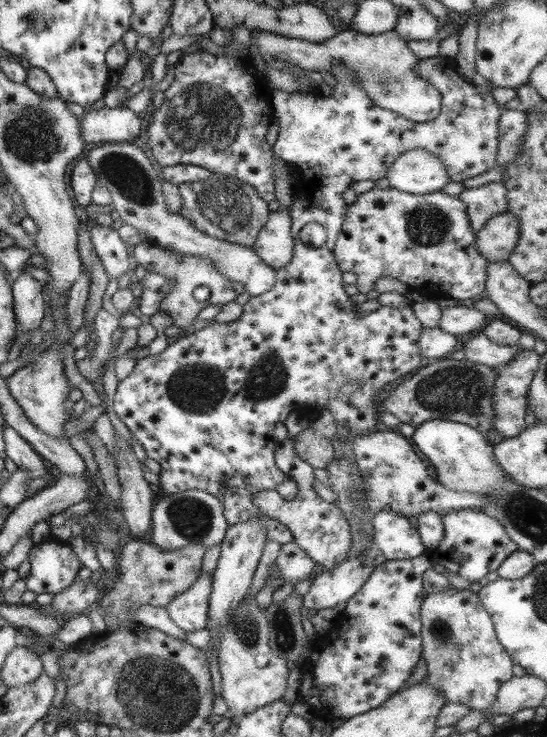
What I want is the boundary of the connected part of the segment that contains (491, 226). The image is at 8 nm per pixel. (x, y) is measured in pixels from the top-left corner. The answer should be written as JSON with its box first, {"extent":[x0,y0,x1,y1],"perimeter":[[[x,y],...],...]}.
{"extent":[474,210,519,261],"perimeter":[[[505,210],[489,218],[474,235],[477,252],[486,261],[507,261],[519,238],[518,222]]]}

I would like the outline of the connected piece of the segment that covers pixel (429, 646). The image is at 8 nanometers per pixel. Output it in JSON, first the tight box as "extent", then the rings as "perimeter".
{"extent":[419,586,513,711],"perimeter":[[[452,586],[443,592],[429,593],[421,602],[419,618],[422,638],[421,657],[425,660],[427,671],[423,681],[436,690],[437,696],[443,695],[446,703],[464,704],[471,710],[485,711],[494,703],[499,687],[512,677],[513,664],[511,657],[496,639],[491,618],[480,604],[477,593],[469,589],[458,590]]]}

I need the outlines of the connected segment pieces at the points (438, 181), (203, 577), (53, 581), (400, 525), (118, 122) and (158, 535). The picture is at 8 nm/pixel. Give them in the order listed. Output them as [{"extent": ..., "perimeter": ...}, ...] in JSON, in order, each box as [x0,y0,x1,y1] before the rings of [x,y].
[{"extent":[384,149,450,195],"perimeter":[[[425,149],[402,152],[384,177],[389,187],[414,195],[439,191],[450,181],[442,159]]]},{"extent":[165,570,210,632],"perimeter":[[[201,570],[197,580],[165,607],[169,620],[172,620],[183,632],[207,628],[210,592],[210,576]]]},{"extent":[25,537,81,594],"perimeter":[[[54,537],[32,545],[25,560],[30,566],[25,588],[35,594],[61,592],[77,580],[76,573],[81,568],[71,548]]]},{"extent":[371,512,425,560],"perimeter":[[[393,512],[371,515],[373,540],[386,560],[411,559],[425,552],[412,520]]]},{"extent":[79,107,141,144],"perimeter":[[[123,107],[87,110],[79,120],[79,133],[84,144],[131,143],[139,135],[141,119],[137,112]]]},{"extent":[149,490,228,551],"perimeter":[[[195,490],[155,499],[150,516],[149,542],[153,542],[161,551],[179,551],[195,544],[207,551],[223,541],[228,528],[219,501],[205,492]]]}]

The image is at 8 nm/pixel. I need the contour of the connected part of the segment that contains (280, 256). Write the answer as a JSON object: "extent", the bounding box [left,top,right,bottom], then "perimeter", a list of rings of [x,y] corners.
{"extent":[251,208,294,271],"perimeter":[[[283,208],[271,211],[267,222],[260,228],[251,246],[264,264],[277,271],[291,260],[294,247],[291,219]]]}

